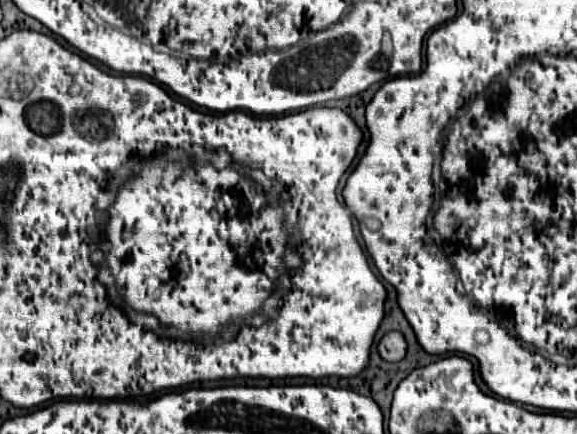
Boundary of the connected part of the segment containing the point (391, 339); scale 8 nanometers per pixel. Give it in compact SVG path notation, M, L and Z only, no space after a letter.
M389 331L383 335L379 341L379 355L385 361L401 361L407 355L407 341L403 333L399 331Z

